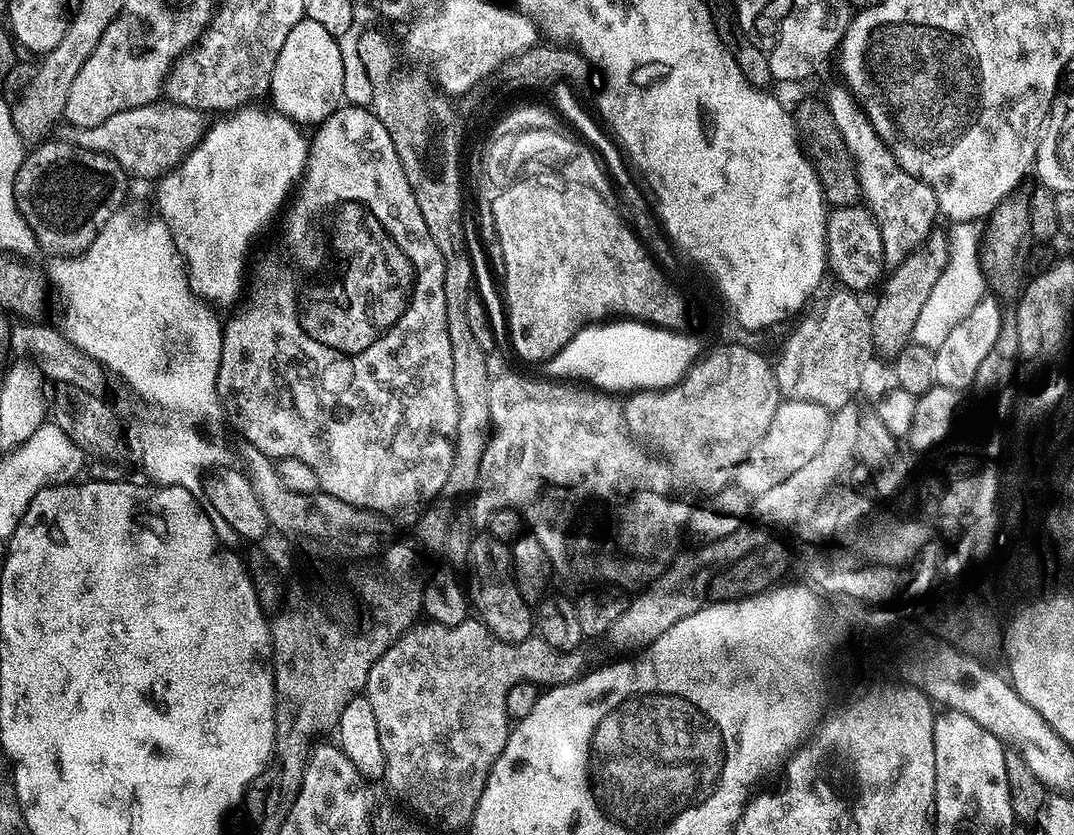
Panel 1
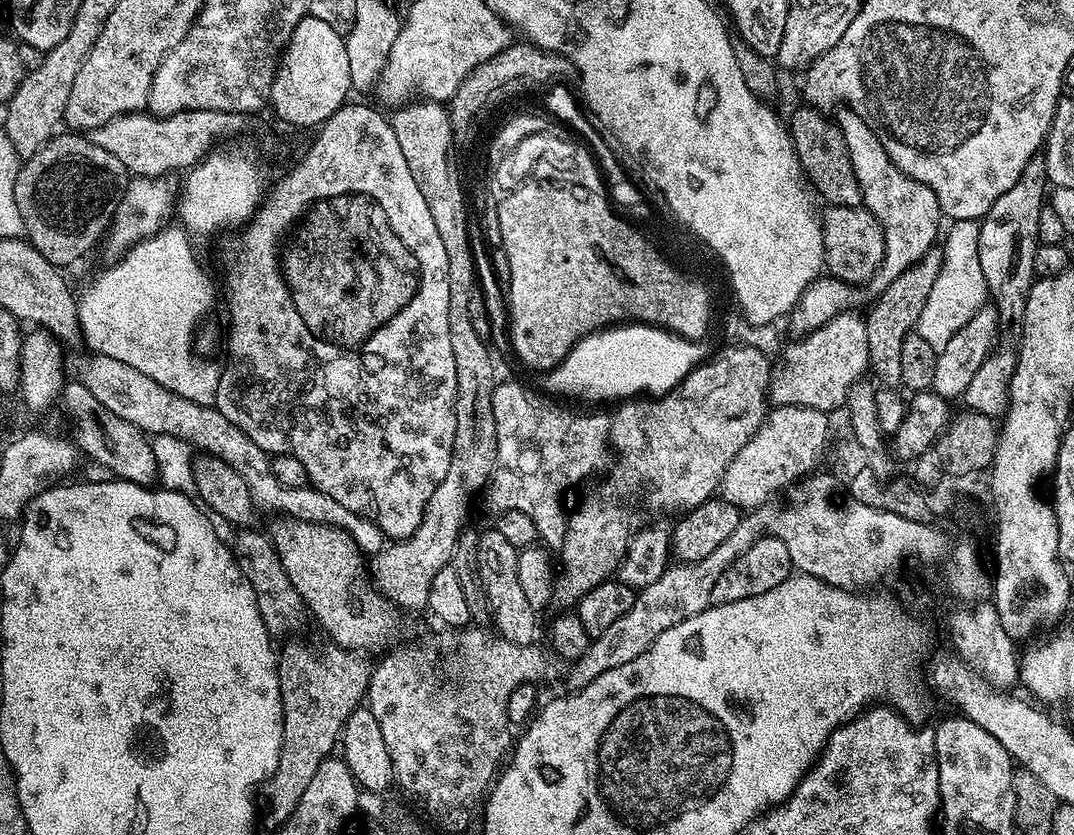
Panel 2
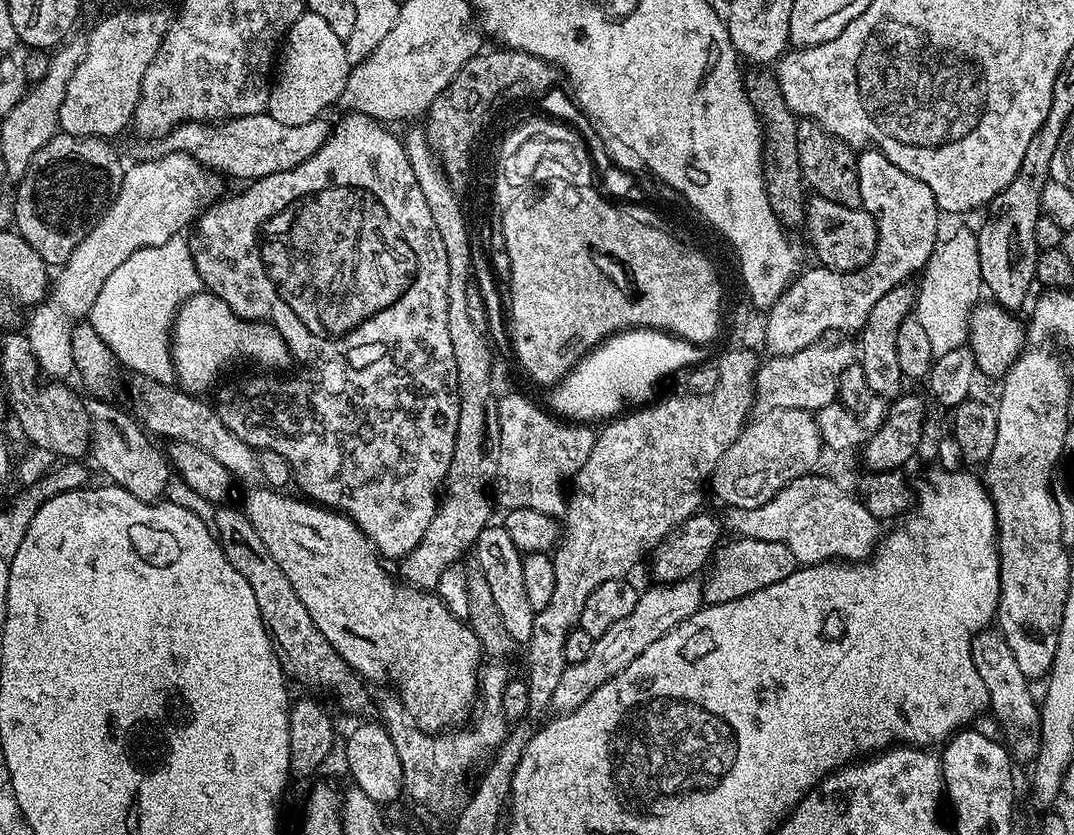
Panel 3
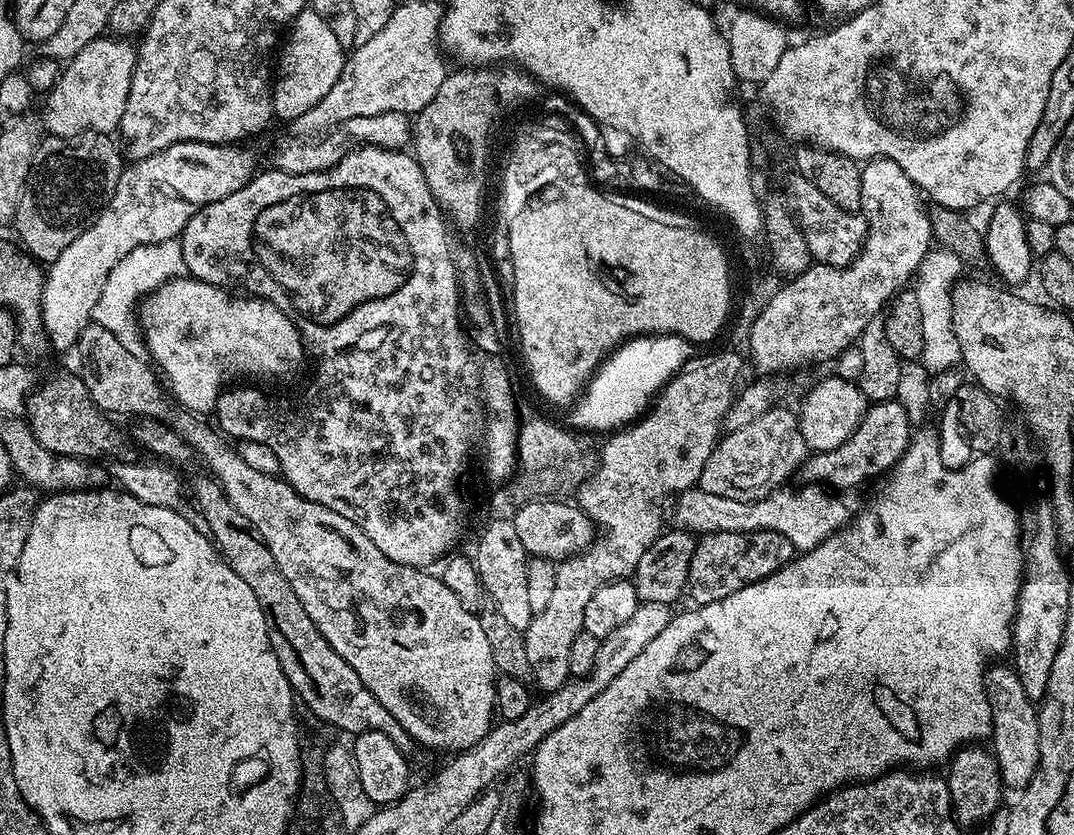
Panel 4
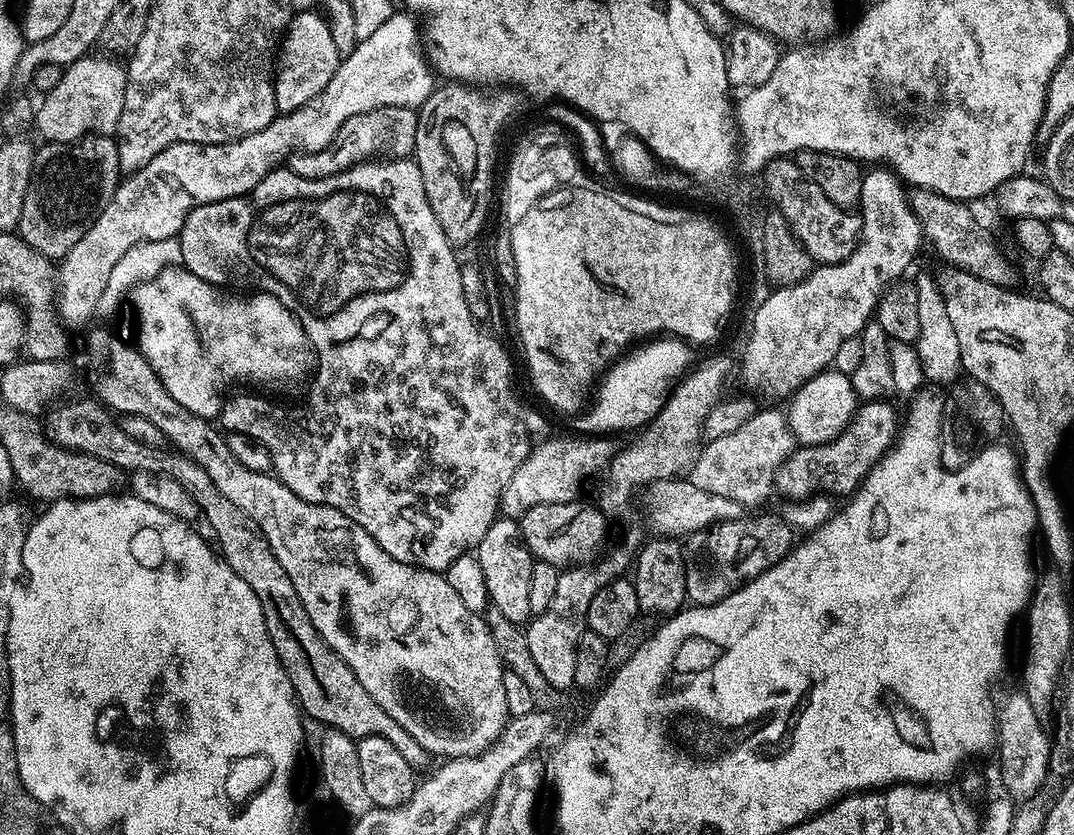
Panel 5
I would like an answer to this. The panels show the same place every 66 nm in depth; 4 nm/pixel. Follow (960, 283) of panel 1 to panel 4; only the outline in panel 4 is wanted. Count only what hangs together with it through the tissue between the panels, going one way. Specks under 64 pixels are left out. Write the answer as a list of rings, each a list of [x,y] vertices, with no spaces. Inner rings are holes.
[[[936,246],[924,255],[914,277],[914,291],[922,313],[922,342],[924,343],[919,363],[924,364],[928,374],[950,371],[961,363],[958,338],[952,329],[951,294],[956,281],[962,276],[960,264],[962,265],[962,257],[959,254],[950,248]]]

